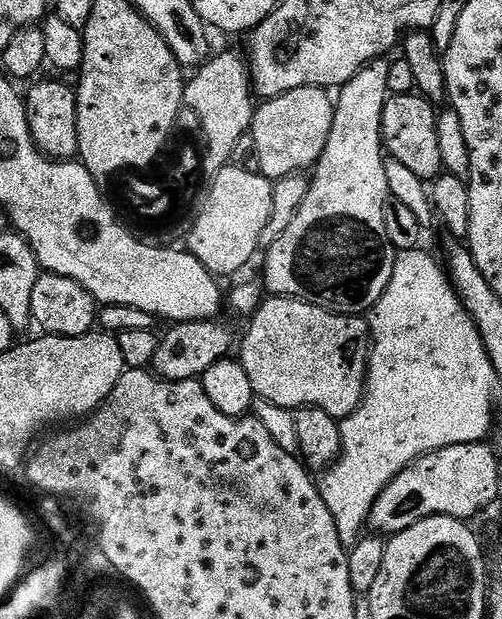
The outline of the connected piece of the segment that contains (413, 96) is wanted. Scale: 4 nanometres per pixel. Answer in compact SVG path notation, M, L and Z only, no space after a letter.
M419 92L391 95L382 112L380 135L384 137L387 157L398 160L398 164L406 164L406 168L426 184L439 178L444 170L442 151L438 148L437 113L437 107Z

